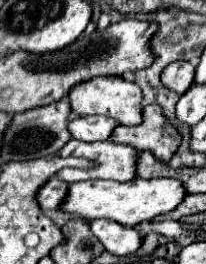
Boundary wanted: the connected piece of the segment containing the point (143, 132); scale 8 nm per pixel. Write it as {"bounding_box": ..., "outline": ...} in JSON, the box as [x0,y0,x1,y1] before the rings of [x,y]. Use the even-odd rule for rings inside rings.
{"bounding_box":[110,105,180,161],"outline":[[[146,105],[144,107],[144,121],[136,127],[126,127],[126,125],[118,125],[110,137],[116,143],[124,143],[124,145],[132,145],[138,151],[152,151],[158,159],[162,161],[170,161],[172,155],[178,151],[180,147],[180,133],[176,127],[172,127],[160,107],[154,105]]]}

